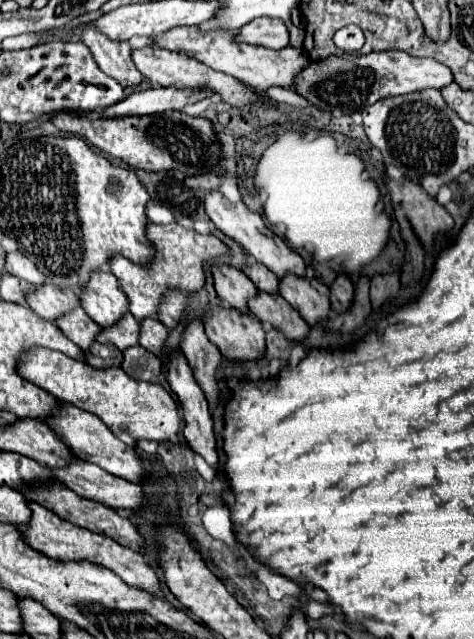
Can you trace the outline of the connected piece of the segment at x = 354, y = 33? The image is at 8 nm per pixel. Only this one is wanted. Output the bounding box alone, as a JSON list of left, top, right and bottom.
[335,25,363,51]

